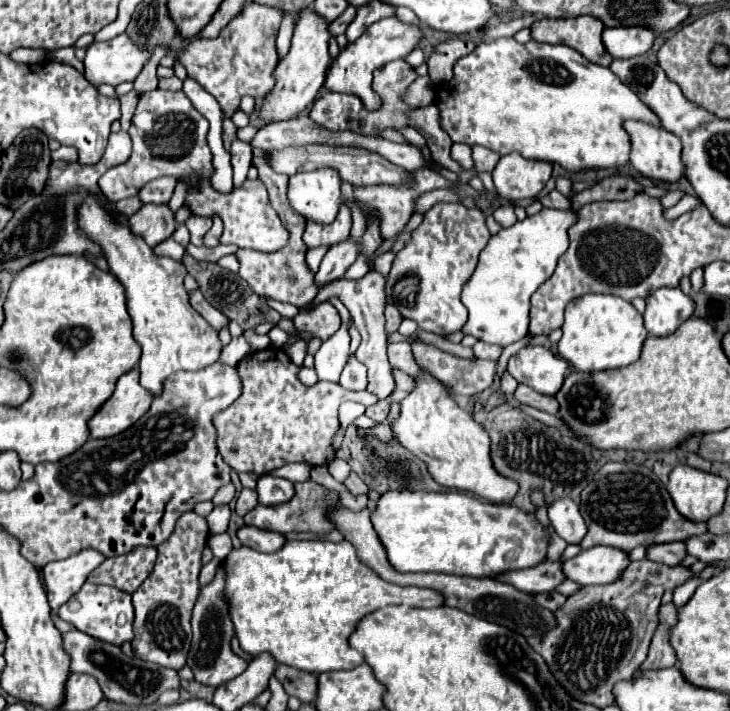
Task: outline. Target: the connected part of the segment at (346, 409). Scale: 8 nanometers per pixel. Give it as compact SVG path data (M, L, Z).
M344 402L344 404L340 406L340 416L338 416L338 420L340 420L340 432L336 434L336 440L332 440L332 444L334 444L336 450L340 450L348 426L352 426L352 422L354 422L358 416L362 416L364 410L366 410L366 408L364 408L362 404L356 404L356 402Z

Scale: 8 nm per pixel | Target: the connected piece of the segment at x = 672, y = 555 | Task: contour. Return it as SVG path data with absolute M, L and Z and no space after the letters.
M670 542L670 544L656 544L648 548L648 558L654 562L664 564L680 564L688 552L684 550L684 542Z

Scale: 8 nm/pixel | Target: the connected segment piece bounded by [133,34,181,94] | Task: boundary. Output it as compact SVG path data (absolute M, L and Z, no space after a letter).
M178 34L174 36L172 42L168 46L156 46L150 60L146 63L140 74L133 82L133 88L139 94L154 90L158 87L157 68L160 60L166 56L167 51L180 42Z

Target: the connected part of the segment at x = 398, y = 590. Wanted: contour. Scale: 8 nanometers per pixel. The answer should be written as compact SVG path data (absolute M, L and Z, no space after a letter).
M290 540L282 550L274 554L262 554L252 548L232 550L226 558L226 596L230 602L230 614L236 628L240 648L252 656L270 652L276 662L288 664L312 674L330 670L352 670L364 664L364 656L350 648L348 638L356 630L358 622L378 608L392 604L408 604L418 608L434 608L444 604L440 592L416 586L396 586L372 572L358 556L352 544L330 540Z

